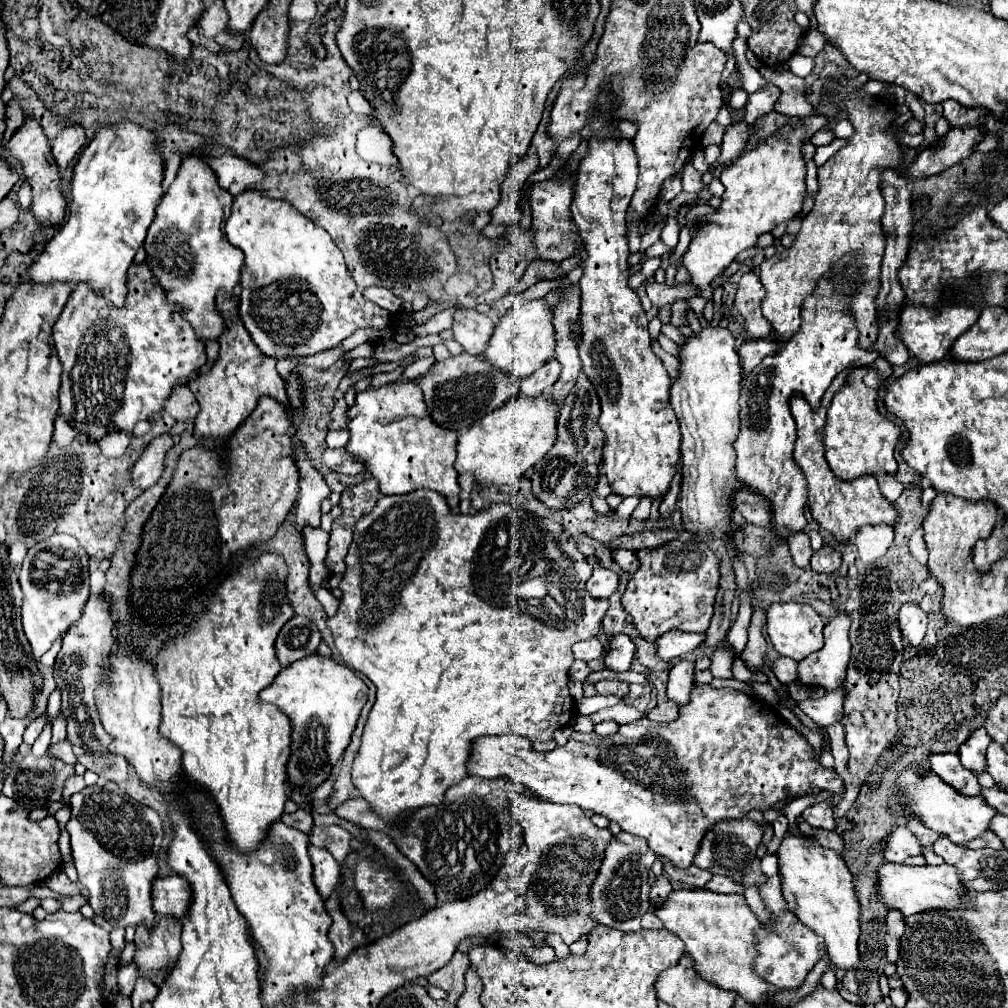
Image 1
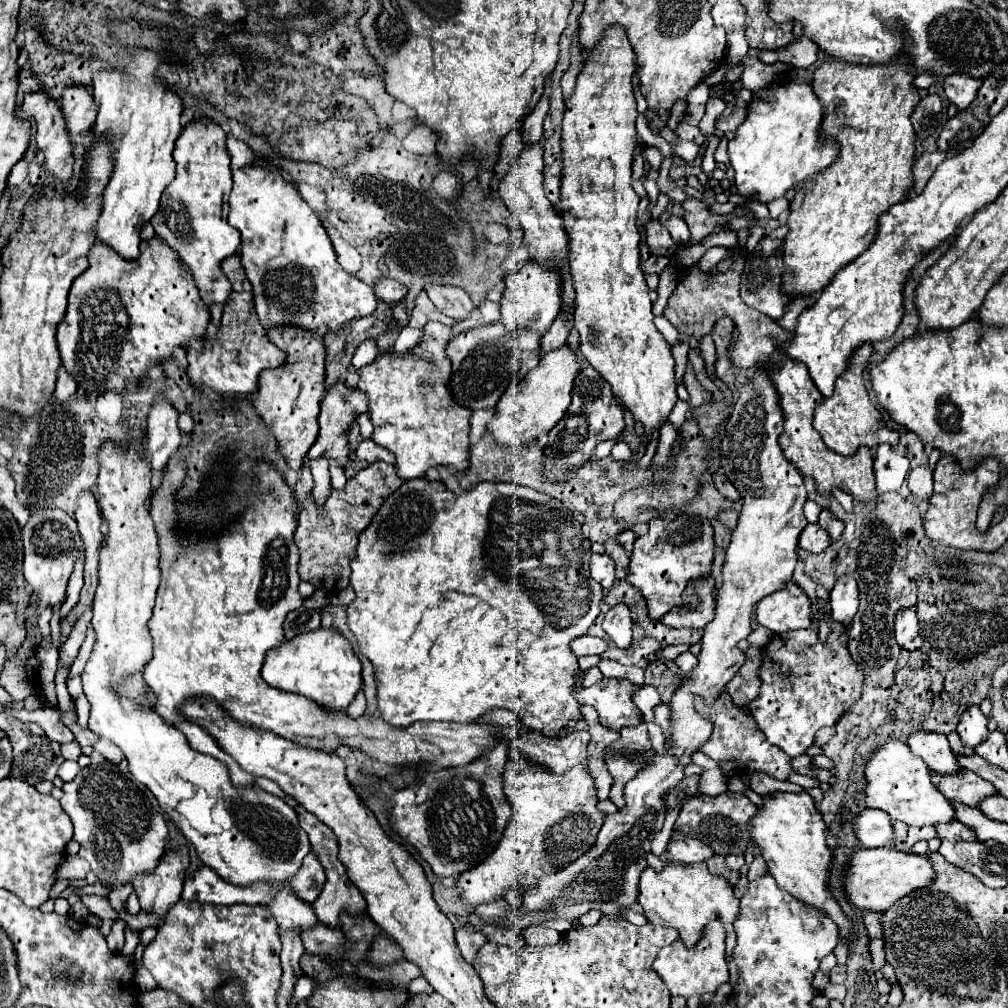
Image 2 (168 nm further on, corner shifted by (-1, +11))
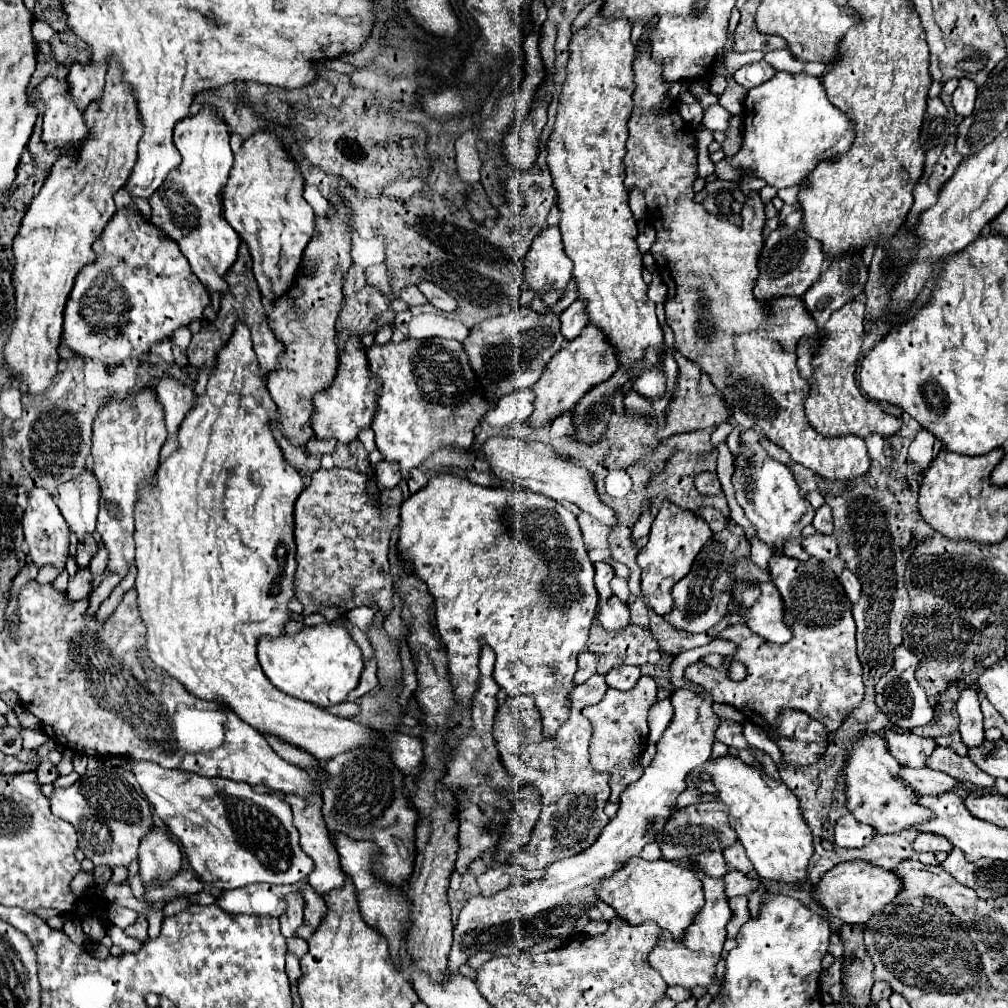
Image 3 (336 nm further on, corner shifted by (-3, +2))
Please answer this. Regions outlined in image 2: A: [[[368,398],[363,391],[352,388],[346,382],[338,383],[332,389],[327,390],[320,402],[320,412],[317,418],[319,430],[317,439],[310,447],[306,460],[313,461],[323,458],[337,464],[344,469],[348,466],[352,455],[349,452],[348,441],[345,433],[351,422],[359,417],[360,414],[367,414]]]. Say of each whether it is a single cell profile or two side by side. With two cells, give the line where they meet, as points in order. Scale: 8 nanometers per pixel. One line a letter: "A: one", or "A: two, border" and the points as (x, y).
A: one

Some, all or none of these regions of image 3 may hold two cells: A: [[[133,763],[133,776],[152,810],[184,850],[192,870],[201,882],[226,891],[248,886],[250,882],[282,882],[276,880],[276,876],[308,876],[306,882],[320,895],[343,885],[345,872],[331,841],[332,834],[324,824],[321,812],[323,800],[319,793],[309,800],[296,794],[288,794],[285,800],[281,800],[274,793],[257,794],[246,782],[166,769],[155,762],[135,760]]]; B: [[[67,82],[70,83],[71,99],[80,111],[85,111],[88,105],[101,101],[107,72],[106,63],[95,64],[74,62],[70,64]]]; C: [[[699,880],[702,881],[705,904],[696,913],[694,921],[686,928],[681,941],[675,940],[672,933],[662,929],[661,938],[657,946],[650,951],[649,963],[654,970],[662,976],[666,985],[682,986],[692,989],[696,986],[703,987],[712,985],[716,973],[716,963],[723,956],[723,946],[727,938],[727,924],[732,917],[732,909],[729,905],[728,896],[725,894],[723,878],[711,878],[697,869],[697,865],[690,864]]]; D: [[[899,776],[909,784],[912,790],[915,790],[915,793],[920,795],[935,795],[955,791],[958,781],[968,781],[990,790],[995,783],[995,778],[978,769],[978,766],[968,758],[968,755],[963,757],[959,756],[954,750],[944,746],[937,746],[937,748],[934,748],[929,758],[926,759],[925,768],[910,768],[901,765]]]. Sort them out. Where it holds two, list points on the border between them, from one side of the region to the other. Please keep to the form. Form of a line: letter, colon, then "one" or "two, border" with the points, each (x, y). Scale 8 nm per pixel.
A: two, border (285, 800), (292, 812), (292, 822), (298, 832), (300, 847), (313, 862), (308, 876)
B: one
C: one
D: two, border (926, 767), (943, 772), (957, 781)

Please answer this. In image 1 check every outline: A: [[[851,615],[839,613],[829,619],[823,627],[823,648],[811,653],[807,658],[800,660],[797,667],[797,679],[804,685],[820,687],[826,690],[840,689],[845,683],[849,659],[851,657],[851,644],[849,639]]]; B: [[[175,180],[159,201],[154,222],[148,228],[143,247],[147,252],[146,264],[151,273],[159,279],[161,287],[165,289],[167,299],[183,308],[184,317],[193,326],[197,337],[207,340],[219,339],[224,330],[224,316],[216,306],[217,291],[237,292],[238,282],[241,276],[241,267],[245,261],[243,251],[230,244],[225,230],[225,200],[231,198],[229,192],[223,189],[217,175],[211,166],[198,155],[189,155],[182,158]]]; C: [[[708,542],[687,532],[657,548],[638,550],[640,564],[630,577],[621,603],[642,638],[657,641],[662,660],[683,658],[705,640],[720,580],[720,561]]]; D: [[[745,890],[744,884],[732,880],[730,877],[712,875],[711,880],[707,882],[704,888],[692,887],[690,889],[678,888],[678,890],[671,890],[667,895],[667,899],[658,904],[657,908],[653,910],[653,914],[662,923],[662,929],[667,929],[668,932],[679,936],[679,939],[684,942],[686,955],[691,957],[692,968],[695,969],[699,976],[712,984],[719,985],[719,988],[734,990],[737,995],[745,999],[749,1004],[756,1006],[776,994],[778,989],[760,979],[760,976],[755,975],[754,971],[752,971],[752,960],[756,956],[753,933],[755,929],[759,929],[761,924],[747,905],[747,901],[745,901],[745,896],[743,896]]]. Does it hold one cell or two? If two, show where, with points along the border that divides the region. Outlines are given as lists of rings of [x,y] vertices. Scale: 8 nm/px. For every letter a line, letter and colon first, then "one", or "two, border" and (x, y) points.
A: one
B: one
C: two, border (704, 633), (674, 628), (665, 631), (657, 640)
D: two, border (704, 887), (719, 893), (733, 892), (742, 895)

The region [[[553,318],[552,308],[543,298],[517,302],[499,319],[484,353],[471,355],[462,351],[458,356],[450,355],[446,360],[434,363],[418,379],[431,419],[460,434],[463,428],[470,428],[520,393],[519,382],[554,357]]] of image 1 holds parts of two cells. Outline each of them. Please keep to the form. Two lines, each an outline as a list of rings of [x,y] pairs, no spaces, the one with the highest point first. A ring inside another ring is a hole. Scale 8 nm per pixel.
[[[543,298],[515,303],[499,319],[488,346],[484,350],[484,356],[487,361],[495,365],[495,368],[509,372],[509,375],[516,376],[518,382],[522,382],[532,372],[535,372],[536,368],[540,368],[545,361],[554,357],[556,336],[553,318],[552,308],[545,304]]]
[[[460,353],[458,356],[450,355],[446,360],[434,363],[427,373],[418,379],[431,419],[444,428],[456,430],[459,434],[463,428],[470,428],[472,424],[482,420],[483,416],[494,412],[507,400],[520,393],[516,376],[495,368],[491,361],[487,361],[484,353]]]

